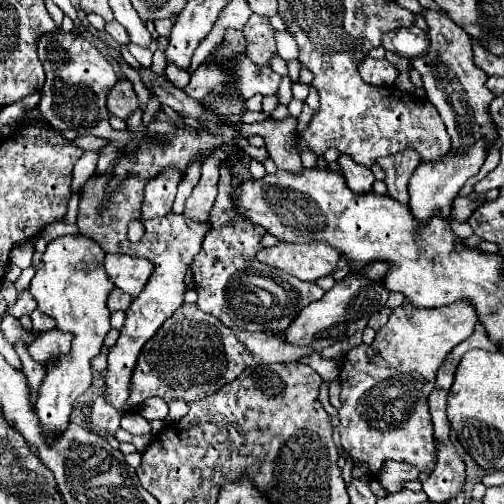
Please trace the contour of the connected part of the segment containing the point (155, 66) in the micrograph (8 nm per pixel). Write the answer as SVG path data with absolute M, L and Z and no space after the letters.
M156 50L154 52L153 61L150 66L151 70L160 76L165 76L167 67L167 59L164 50Z

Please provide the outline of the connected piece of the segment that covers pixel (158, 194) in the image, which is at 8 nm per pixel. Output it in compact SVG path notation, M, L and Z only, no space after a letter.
M164 172L164 176L156 176L156 180L148 180L142 218L168 214L174 204L178 182L180 176L176 176L176 172Z

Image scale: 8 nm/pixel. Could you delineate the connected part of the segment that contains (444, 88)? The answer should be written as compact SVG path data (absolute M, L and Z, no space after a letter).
M426 10L426 22L430 26L428 40L430 40L432 48L428 50L428 54L412 58L412 64L422 74L428 100L436 106L436 110L440 112L440 116L446 124L446 130L450 136L450 150L466 152L478 140L484 140L486 152L490 152L490 148L498 140L498 128L488 110L494 96L484 86L488 76L484 72L480 72L472 62L470 36L460 26L456 26L450 18L438 14L434 10Z

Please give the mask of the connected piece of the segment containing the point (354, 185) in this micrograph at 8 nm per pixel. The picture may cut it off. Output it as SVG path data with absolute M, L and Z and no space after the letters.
M340 156L338 160L340 168L344 170L344 178L346 178L346 184L352 192L356 194L368 194L372 192L372 184L374 184L374 174L370 168L360 168L354 160L348 160L348 156Z

